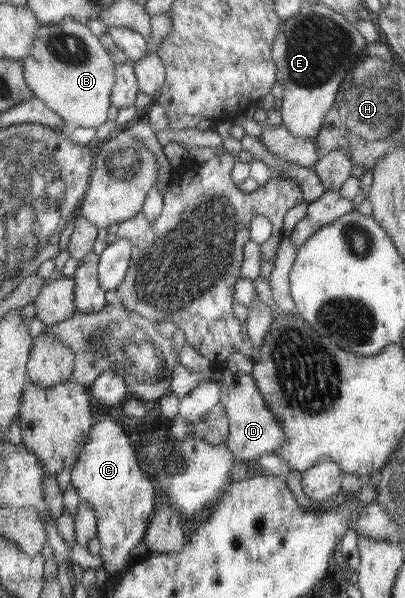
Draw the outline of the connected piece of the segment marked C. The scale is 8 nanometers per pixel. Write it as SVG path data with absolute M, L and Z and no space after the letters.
M110 414L98 416L82 449L81 458L73 466L70 479L78 489L81 501L86 499L96 511L97 538L104 569L112 575L127 572L132 562L132 550L144 540L150 516L156 510L156 486L150 473L142 468L132 438L116 418Z

